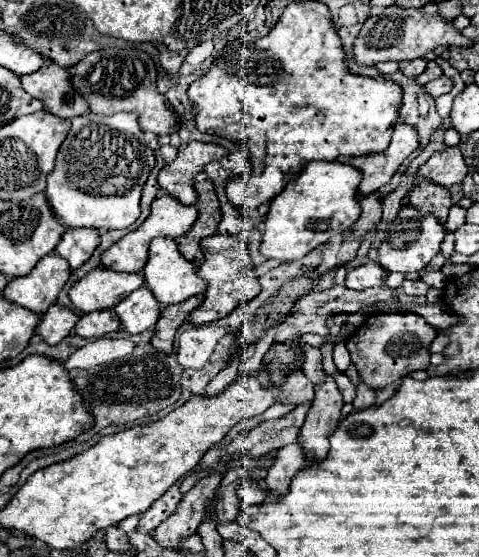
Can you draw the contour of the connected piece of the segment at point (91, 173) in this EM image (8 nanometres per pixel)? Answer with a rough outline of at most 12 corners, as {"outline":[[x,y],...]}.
{"outline":[[135,112],[83,114],[47,176],[67,228],[129,228],[155,154]]}

